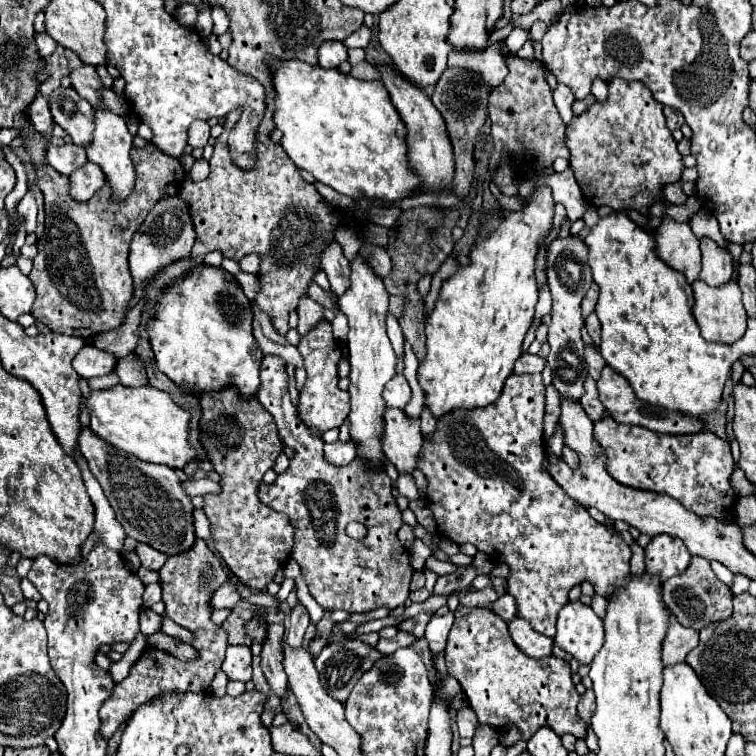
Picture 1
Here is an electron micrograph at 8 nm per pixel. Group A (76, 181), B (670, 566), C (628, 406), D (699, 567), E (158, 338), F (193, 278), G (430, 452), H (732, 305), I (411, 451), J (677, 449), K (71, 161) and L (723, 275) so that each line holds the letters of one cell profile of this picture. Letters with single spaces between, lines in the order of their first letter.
A
B
C
D
E F
G
H
I
J
K
L

